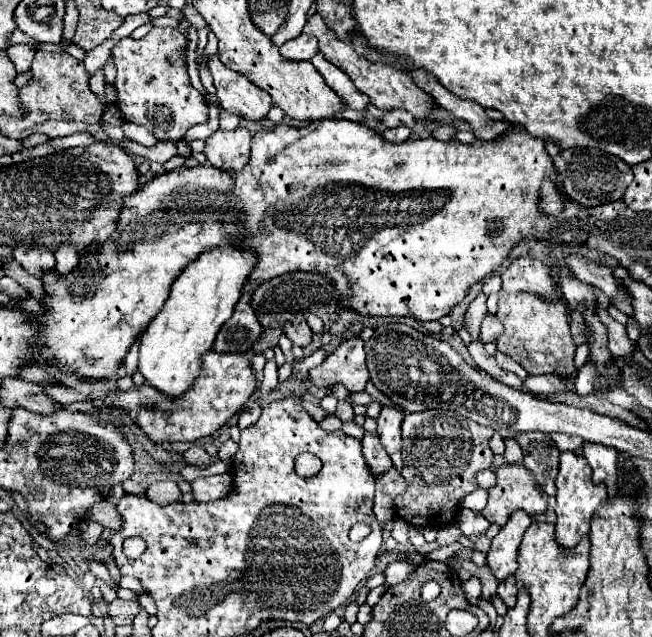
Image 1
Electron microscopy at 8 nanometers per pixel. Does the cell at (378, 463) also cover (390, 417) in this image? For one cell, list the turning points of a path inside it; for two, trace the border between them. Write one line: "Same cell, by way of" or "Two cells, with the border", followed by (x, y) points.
Two cells, with the border (377, 433), (377, 436), (380, 438), (381, 441), (381, 446), (383, 446), (385, 452), (387, 452), (389, 458), (391, 459), (392, 467)

